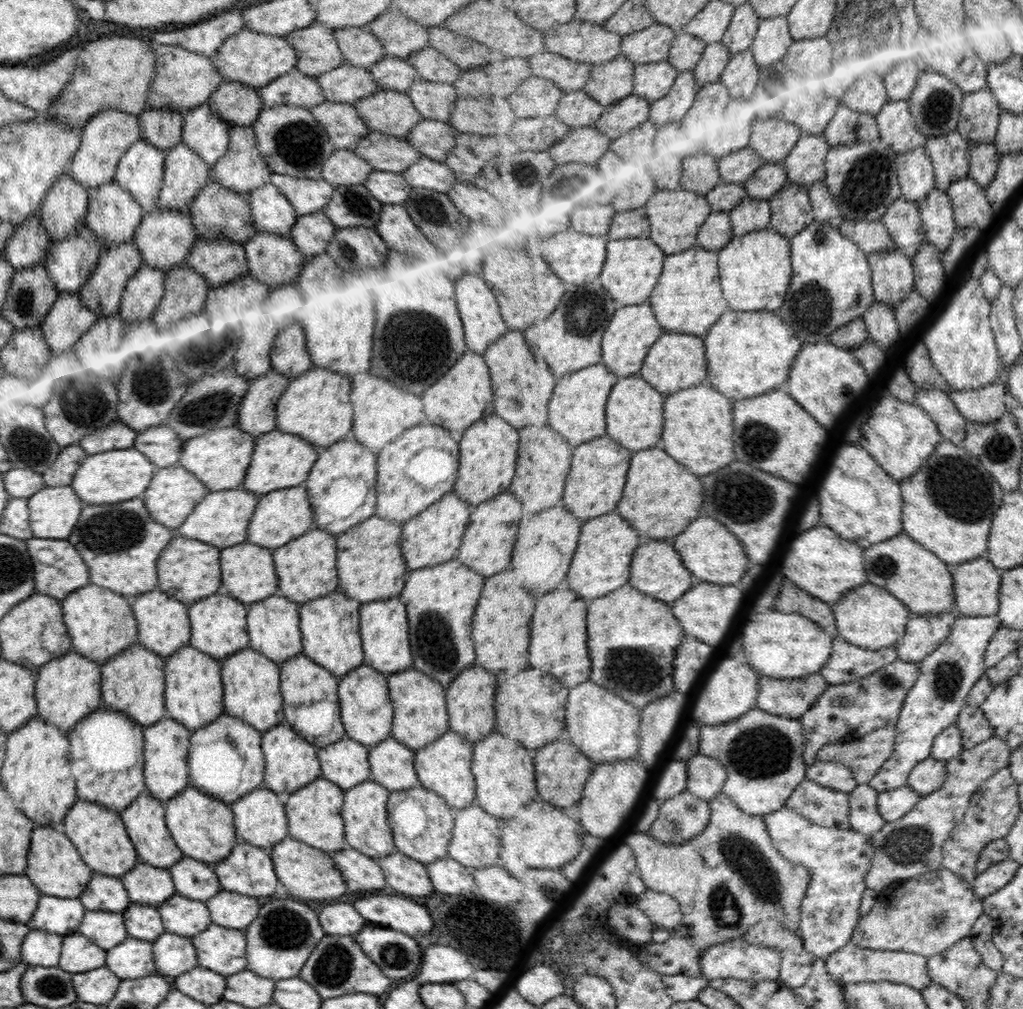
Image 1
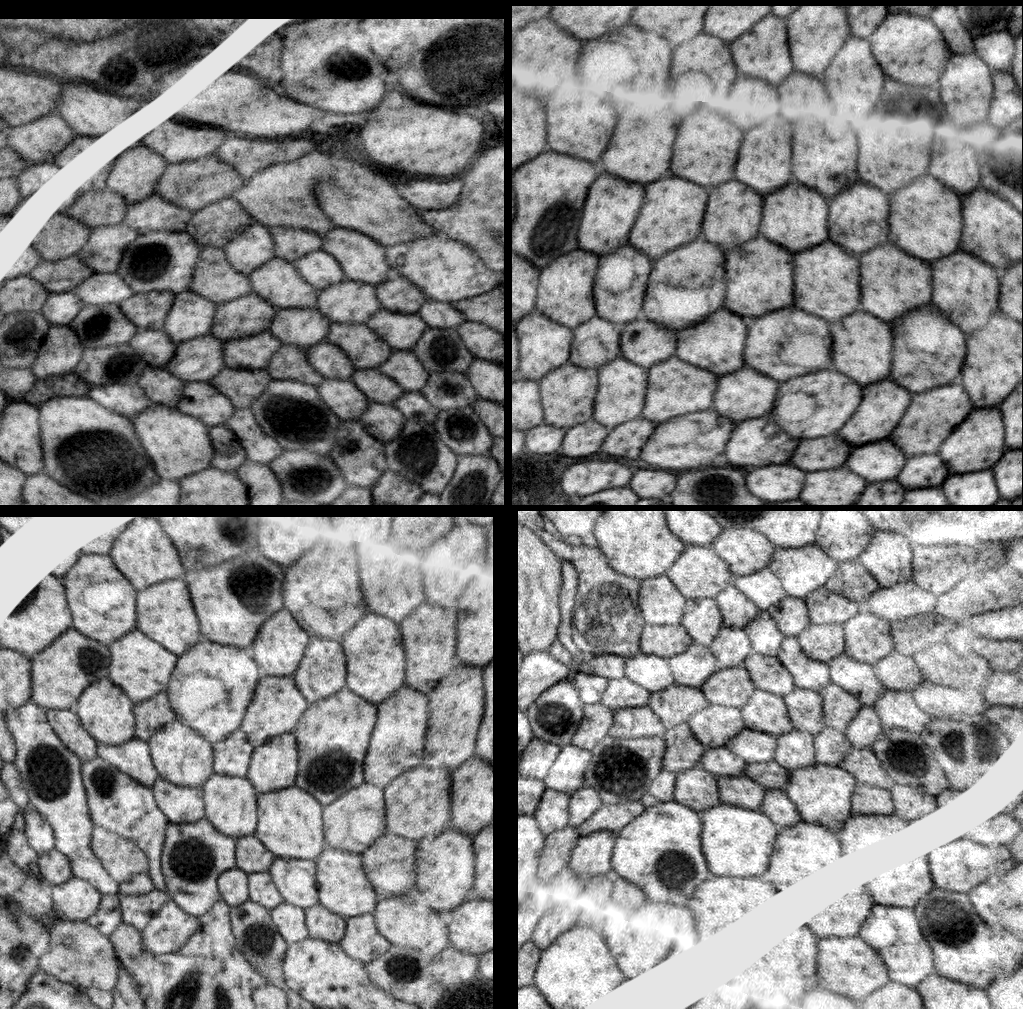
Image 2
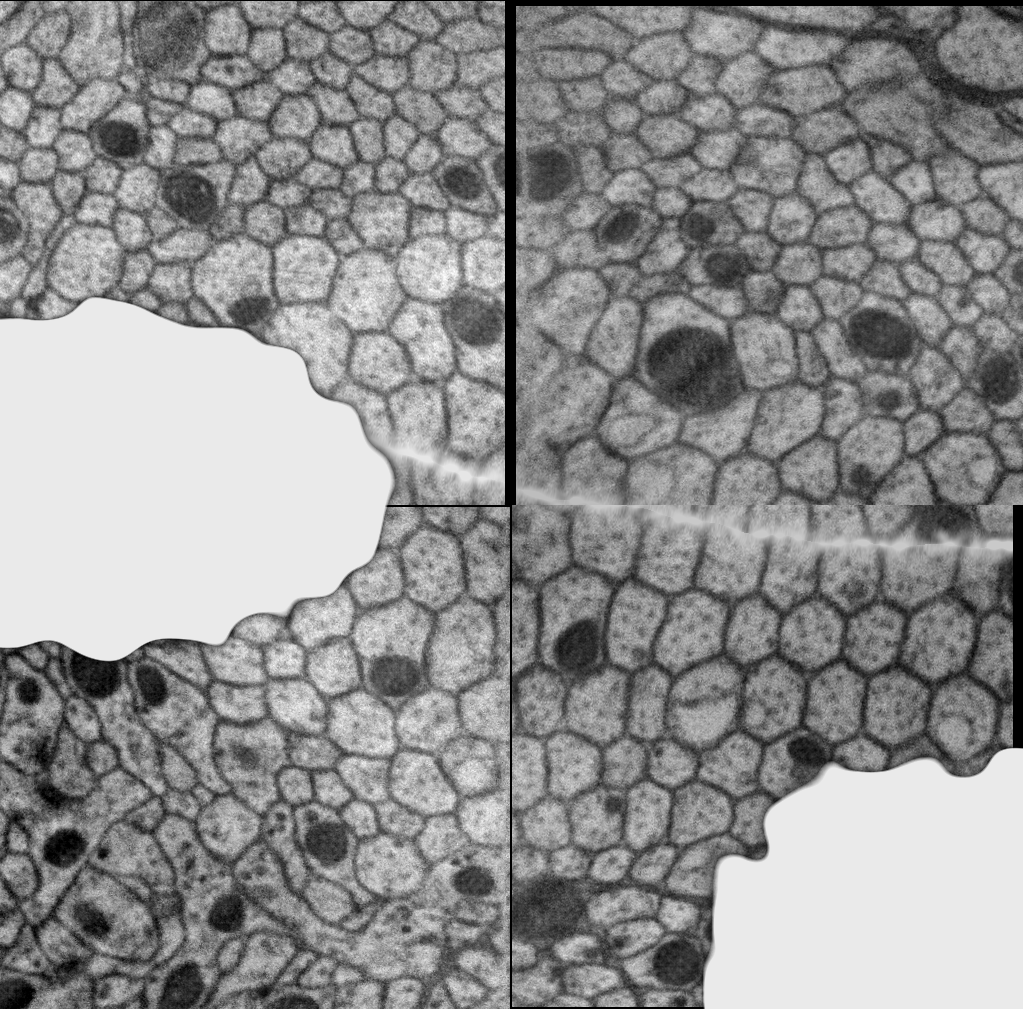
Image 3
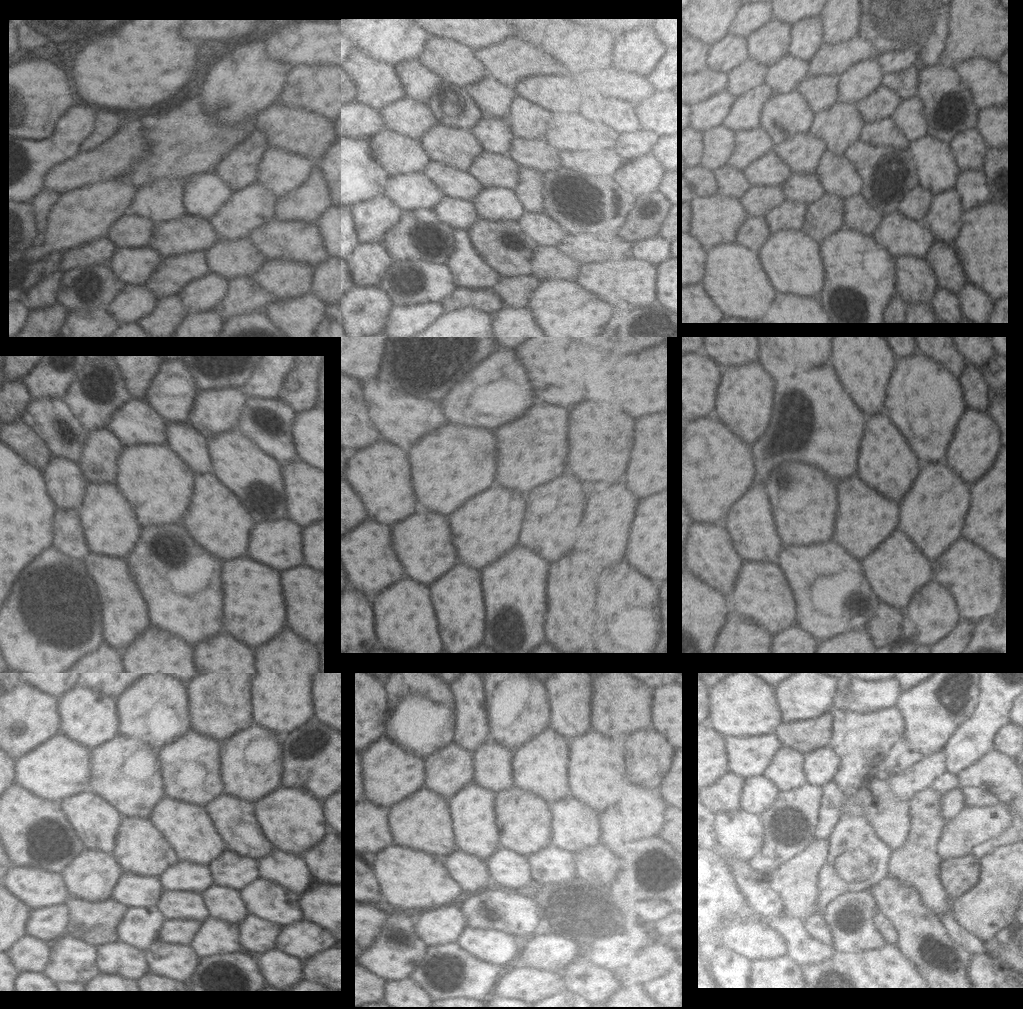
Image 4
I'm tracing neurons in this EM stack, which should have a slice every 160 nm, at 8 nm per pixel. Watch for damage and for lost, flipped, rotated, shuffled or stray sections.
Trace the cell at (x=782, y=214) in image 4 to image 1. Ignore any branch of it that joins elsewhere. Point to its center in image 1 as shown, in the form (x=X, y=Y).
(x=752, y=215)

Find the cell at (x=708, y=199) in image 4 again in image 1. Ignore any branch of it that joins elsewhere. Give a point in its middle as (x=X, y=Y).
(x=676, y=217)

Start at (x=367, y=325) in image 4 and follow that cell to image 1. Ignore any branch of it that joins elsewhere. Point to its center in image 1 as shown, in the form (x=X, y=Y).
(x=317, y=283)

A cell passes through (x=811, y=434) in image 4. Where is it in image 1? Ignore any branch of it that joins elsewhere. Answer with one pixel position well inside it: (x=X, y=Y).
(x=779, y=438)

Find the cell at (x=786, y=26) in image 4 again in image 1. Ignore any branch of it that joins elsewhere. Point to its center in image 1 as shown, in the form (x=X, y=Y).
(x=745, y=27)

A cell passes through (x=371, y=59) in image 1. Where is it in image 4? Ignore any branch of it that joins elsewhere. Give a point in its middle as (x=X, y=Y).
(x=417, y=80)

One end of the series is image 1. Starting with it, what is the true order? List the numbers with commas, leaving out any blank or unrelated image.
1, 2, 3, 4

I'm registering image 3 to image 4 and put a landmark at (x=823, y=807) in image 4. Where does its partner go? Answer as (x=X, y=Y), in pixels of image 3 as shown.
(x=301, y=831)

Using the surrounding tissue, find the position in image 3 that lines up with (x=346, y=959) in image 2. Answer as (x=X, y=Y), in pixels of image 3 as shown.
(x=421, y=855)

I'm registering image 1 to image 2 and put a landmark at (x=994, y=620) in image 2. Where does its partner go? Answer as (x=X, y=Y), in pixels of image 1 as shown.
(x=467, y=55)

